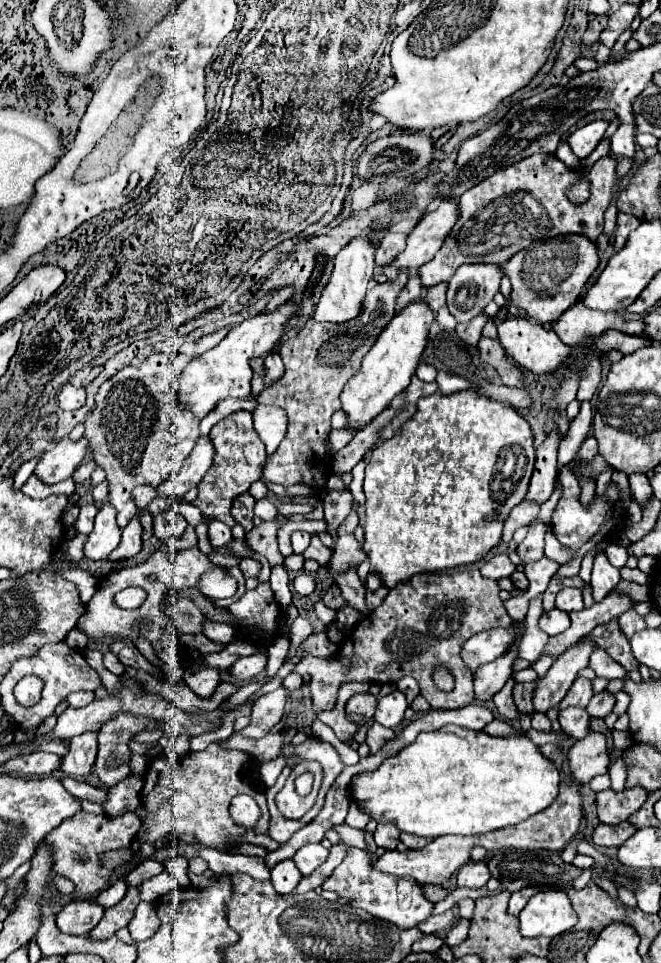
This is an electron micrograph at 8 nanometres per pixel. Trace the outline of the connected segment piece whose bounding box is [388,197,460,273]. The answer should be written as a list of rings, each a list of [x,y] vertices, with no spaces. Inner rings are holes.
[[[452,197],[442,199],[438,209],[434,209],[422,217],[422,221],[416,225],[416,229],[408,235],[406,249],[388,267],[396,267],[396,269],[406,267],[408,271],[414,273],[418,267],[422,267],[424,263],[434,259],[434,255],[442,247],[444,239],[450,235],[458,217],[460,217],[458,203]]]

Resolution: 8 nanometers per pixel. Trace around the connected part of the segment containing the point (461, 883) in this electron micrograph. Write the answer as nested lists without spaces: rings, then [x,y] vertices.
[[[468,861],[458,871],[458,887],[484,887],[490,879],[490,871],[484,861]]]

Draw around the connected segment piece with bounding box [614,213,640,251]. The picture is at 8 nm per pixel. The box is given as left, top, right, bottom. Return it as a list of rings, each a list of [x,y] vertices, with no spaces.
[[[618,213],[618,221],[616,221],[616,231],[614,231],[614,249],[620,251],[630,235],[630,231],[634,231],[640,225],[640,221],[634,215],[626,215],[626,213]]]

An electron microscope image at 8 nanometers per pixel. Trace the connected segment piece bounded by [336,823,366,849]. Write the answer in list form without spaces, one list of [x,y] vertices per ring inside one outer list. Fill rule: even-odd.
[[[346,823],[338,825],[336,827],[340,839],[346,839],[346,843],[352,843],[352,847],[358,847],[358,849],[366,849],[366,841],[364,841],[364,831],[360,829],[354,829],[354,827],[348,827]]]

